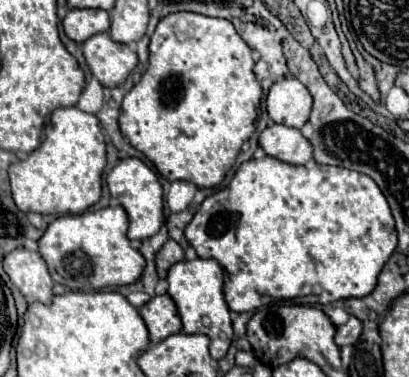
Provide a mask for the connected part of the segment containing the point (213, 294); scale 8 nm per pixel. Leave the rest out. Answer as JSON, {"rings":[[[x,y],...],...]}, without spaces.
{"rings":[[[184,260],[174,264],[168,270],[168,294],[176,302],[176,308],[182,318],[182,330],[186,334],[206,334],[210,342],[210,354],[214,360],[220,360],[226,356],[230,344],[232,344],[232,320],[230,320],[230,310],[222,294],[222,266],[216,260]]]}

